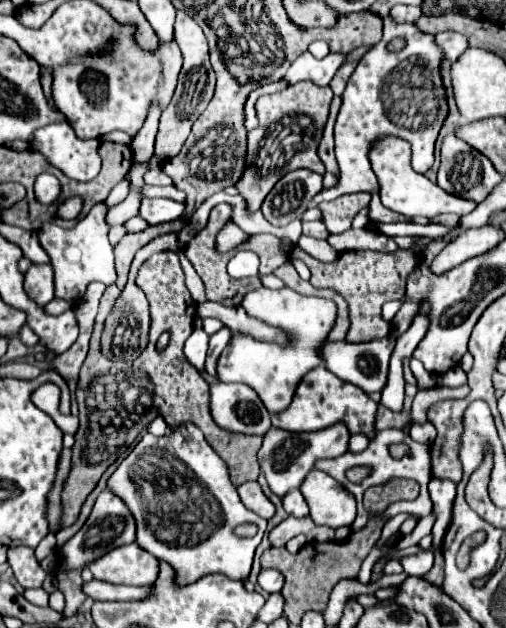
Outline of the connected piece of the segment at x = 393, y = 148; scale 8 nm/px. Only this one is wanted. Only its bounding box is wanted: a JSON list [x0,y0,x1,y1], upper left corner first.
[371,136,477,218]

